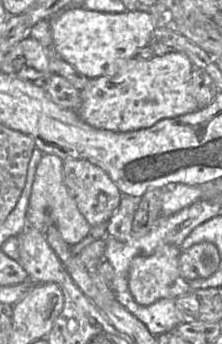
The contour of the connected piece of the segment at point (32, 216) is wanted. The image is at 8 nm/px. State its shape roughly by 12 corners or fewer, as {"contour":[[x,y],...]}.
{"contour":[[43,153],[27,227],[49,223],[69,245],[91,227],[63,177],[63,160]]}

